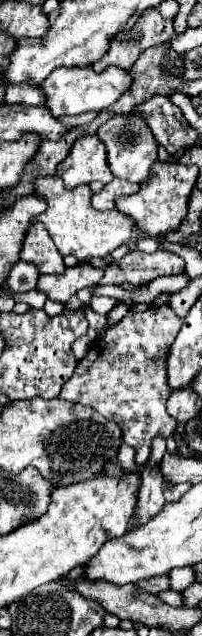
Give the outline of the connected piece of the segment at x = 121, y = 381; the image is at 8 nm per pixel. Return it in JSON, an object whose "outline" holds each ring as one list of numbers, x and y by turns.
{"outline":[[168,304,154,312,128,310,116,326,98,336,60,392,60,398,92,406,104,418,114,420,122,430,122,440,136,450,138,466,148,462,152,438,156,434,168,438,176,428,176,420,166,412,166,400,170,396,166,366,156,358,174,342,180,326,182,320,176,318]]}

